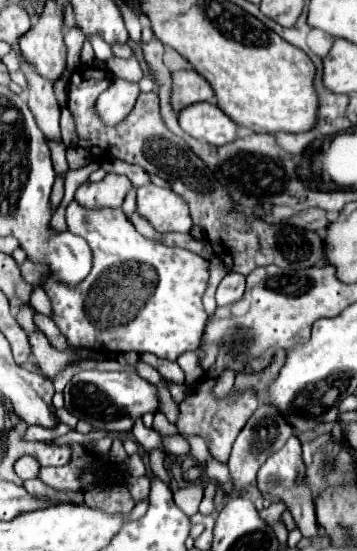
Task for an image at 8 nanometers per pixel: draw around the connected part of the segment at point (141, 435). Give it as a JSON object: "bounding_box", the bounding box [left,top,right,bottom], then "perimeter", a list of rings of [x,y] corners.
{"bounding_box":[132,422,170,458],"perimeter":[[[136,422],[134,430],[132,430],[132,436],[134,436],[134,440],[136,440],[148,454],[150,454],[152,450],[160,450],[160,452],[164,452],[166,458],[170,456],[168,450],[164,448],[164,444],[162,444],[162,436],[160,436],[154,428],[146,428],[142,422]]]}

